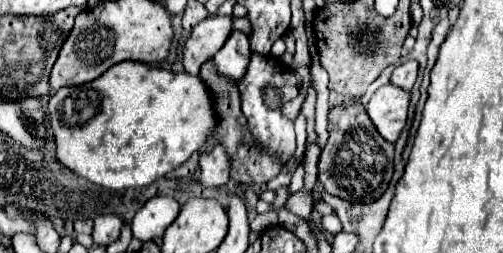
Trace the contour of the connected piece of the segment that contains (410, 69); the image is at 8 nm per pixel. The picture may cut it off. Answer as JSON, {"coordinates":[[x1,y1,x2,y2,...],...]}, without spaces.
{"coordinates":[[415,60,399,64,391,74,391,84,399,86,399,88,403,88,407,92,411,92,415,80,417,80,417,62]]}

